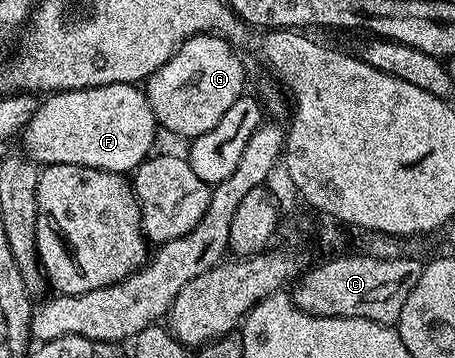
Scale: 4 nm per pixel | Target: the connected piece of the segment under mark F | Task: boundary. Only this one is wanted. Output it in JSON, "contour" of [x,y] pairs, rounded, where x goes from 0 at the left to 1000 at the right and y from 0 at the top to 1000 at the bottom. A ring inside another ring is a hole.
{"contour":[[[242,232],[224,243],[165,249],[99,268],[81,291],[66,344],[48,363],[51,425],[90,464],[156,455],[207,466],[244,483],[288,486],[336,425],[347,352],[343,324],[325,285],[325,263],[305,235]]]}

